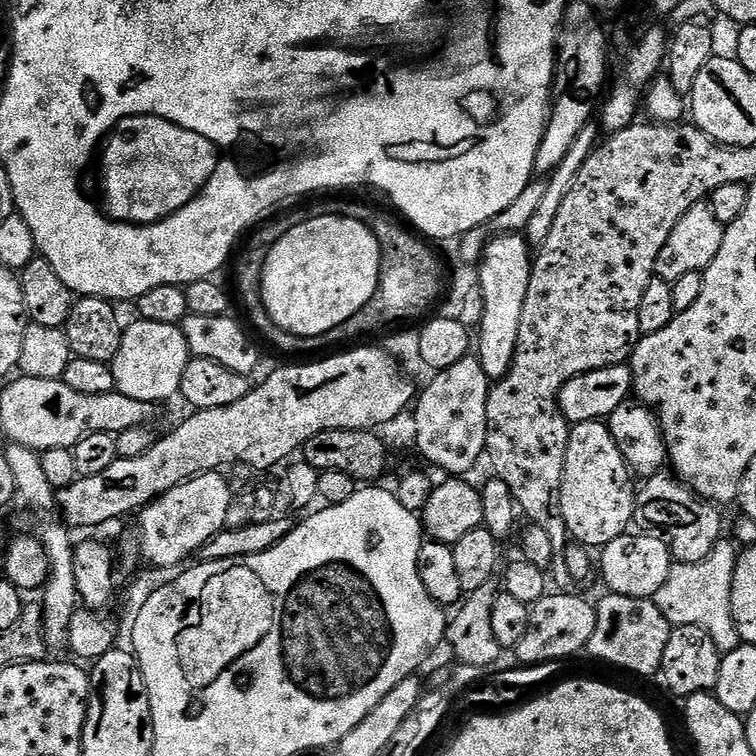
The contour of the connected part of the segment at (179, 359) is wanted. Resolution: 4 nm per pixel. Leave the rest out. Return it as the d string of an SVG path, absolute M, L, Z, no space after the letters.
M139 318L133 320L132 325L124 328L122 346L111 363L116 391L126 394L126 398L138 398L138 402L149 406L160 404L171 396L179 397L182 374L190 359L183 327Z

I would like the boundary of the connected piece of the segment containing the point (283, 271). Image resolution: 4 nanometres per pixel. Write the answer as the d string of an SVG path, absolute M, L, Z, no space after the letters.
M343 214L316 216L296 224L288 233L277 235L275 244L268 251L266 266L262 270L260 293L264 309L283 332L311 338L343 329L347 320L354 318L374 298L380 281L380 247L378 238L362 220Z

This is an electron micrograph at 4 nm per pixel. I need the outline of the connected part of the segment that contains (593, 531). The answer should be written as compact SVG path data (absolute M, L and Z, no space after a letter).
M602 420L571 425L572 433L566 450L566 470L562 474L562 518L566 518L569 537L589 550L602 550L614 538L629 531L636 515L637 481L618 450L618 442Z

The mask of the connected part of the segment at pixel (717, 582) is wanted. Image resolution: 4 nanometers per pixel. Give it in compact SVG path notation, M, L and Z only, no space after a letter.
M720 539L702 562L673 563L670 578L662 582L654 597L658 610L671 625L702 626L702 630L706 630L706 634L714 638L714 646L718 646L721 654L734 650L742 642L732 613L732 587L737 555L737 545L731 539Z

